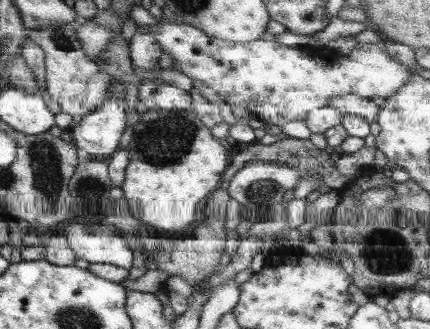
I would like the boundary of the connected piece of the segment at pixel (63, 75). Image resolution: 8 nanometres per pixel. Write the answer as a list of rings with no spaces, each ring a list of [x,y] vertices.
[[[48,24],[27,31],[26,40],[36,44],[44,53],[47,97],[58,104],[60,113],[72,117],[74,115],[84,117],[88,113],[96,111],[96,107],[106,103],[107,89],[110,87],[112,79],[106,74],[102,74],[102,70],[84,55],[78,39],[74,35],[77,28],[78,26],[75,24]]]

